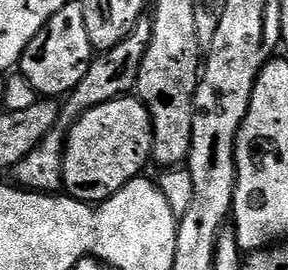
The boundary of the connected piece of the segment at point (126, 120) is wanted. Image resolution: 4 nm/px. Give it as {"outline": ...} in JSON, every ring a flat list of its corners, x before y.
{"outline":[[125,96,122,98,115,98,106,104,98,104,94,108,90,108,81,118,78,119,68,130,68,143,64,149,64,184,63,189,66,191,67,197,76,198,80,202,89,204,99,204,113,198,119,190,127,182,134,181,135,178,141,177,145,173,144,165,149,165,152,157,152,121,150,120,150,112,140,103,140,99,135,96]]}

